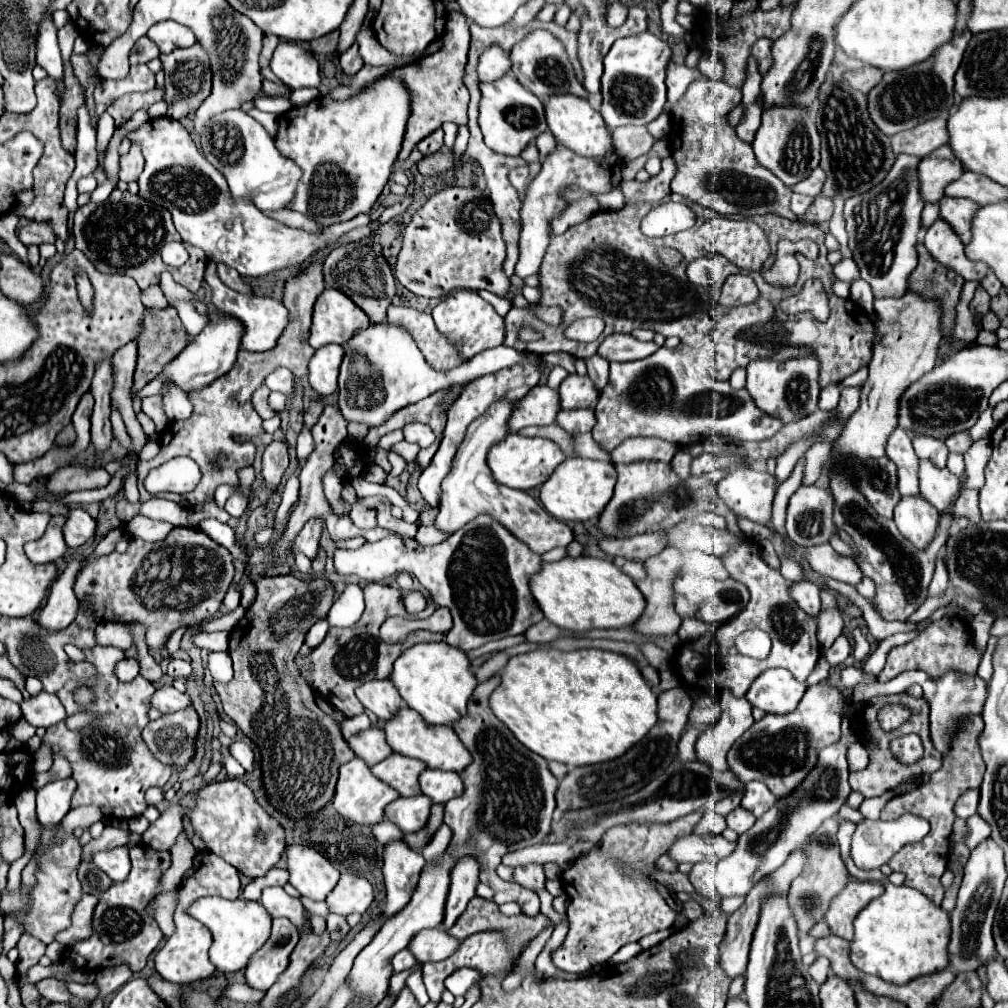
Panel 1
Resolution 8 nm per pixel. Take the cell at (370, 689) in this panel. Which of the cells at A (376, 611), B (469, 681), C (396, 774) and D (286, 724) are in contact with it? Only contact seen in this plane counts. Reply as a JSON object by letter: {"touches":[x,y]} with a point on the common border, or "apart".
{"A":{"touches":[363,684]},"B":{"touches":[397,691]},"C":"apart","D":"apart"}

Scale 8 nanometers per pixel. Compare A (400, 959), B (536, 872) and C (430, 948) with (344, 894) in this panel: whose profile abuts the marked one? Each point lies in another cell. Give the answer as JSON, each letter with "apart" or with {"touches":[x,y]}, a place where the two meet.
{"A":"apart","B":"apart","C":"apart"}

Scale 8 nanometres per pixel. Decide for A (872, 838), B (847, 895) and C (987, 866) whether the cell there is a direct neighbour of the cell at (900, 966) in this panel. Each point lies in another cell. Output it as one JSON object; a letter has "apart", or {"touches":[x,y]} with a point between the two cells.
{"A":{"touches":[852,857]},"B":{"touches":[868,903]},"C":{"touches":[949,940]}}

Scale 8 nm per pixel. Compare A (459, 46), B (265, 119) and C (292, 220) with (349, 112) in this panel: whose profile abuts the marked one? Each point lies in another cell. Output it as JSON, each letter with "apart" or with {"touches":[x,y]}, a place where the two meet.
{"A":{"touches":[409,109]},"B":{"touches":[277,127]},"C":{"touches":[306,216]}}

